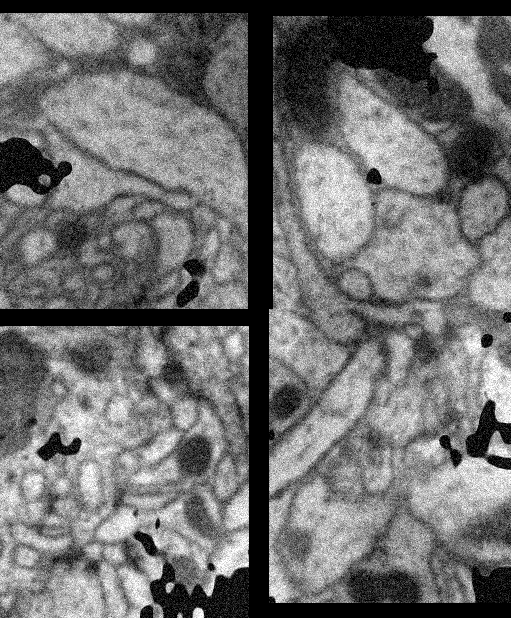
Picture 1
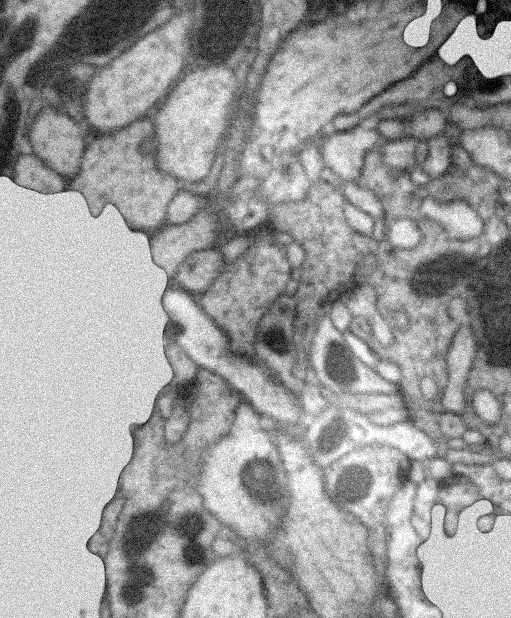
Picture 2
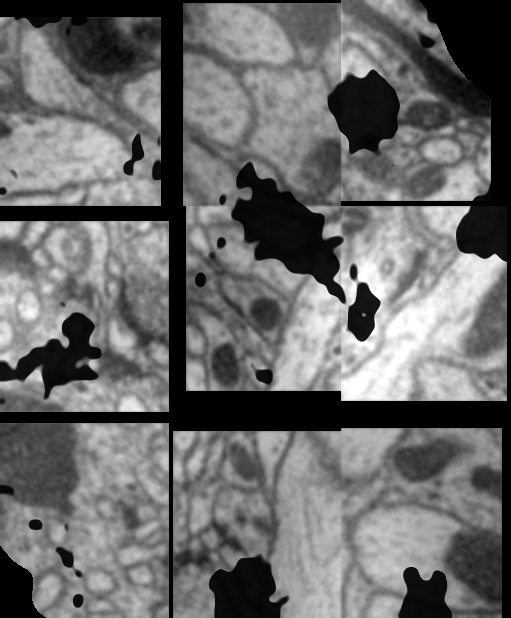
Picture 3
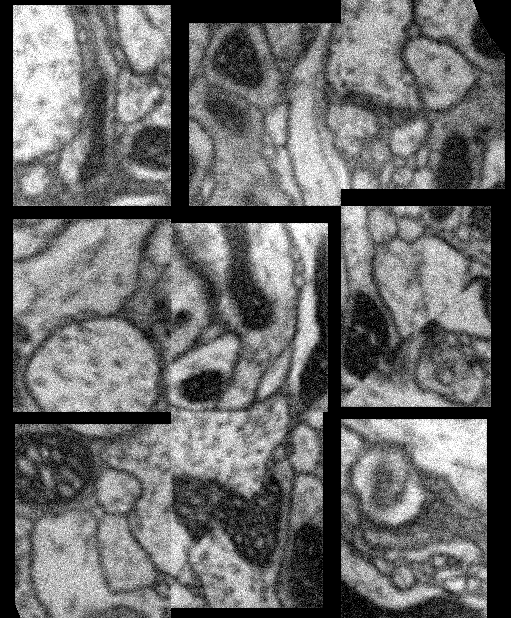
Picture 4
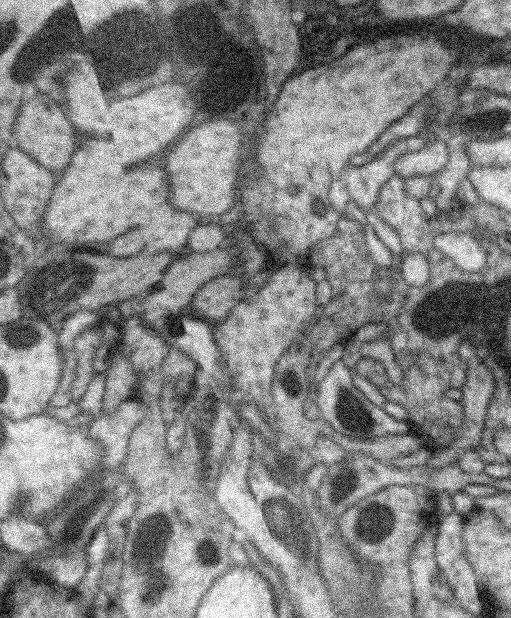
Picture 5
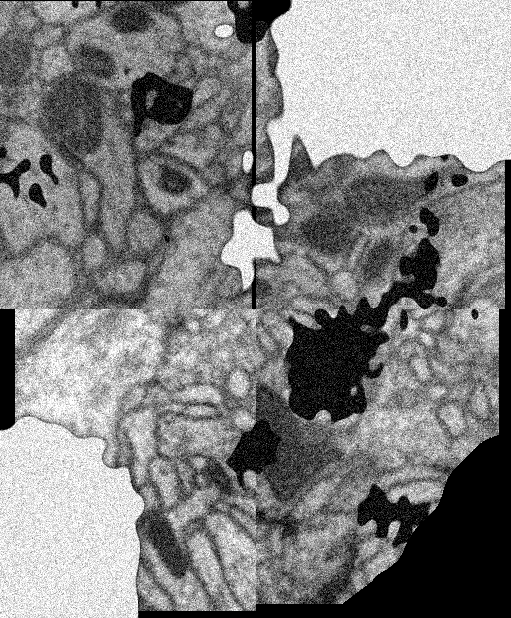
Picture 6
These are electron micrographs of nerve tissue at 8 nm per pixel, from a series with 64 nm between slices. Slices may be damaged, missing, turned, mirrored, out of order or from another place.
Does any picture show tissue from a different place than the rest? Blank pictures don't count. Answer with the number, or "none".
4

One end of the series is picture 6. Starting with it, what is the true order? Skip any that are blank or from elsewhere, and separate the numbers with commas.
6, 5, 2, 1, 3

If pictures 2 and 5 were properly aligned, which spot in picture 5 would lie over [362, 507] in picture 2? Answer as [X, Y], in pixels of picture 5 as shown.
[385, 545]

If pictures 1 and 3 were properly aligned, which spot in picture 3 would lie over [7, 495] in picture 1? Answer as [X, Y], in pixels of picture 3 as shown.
[88, 529]

